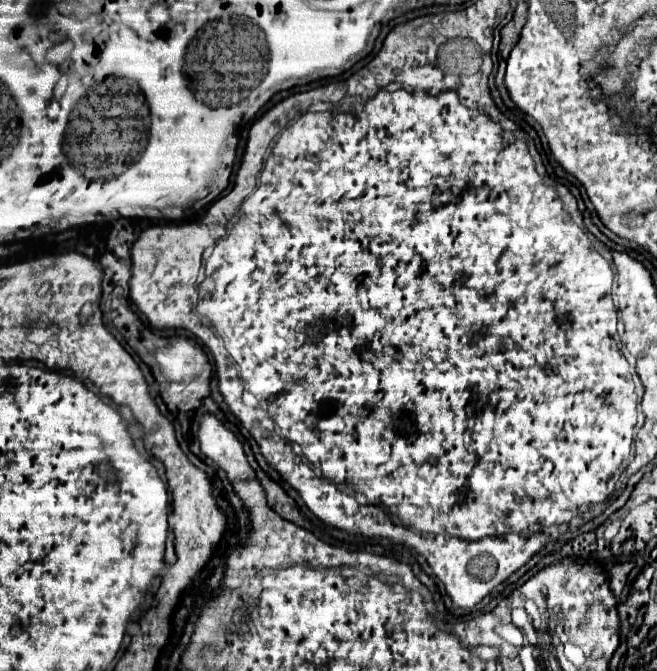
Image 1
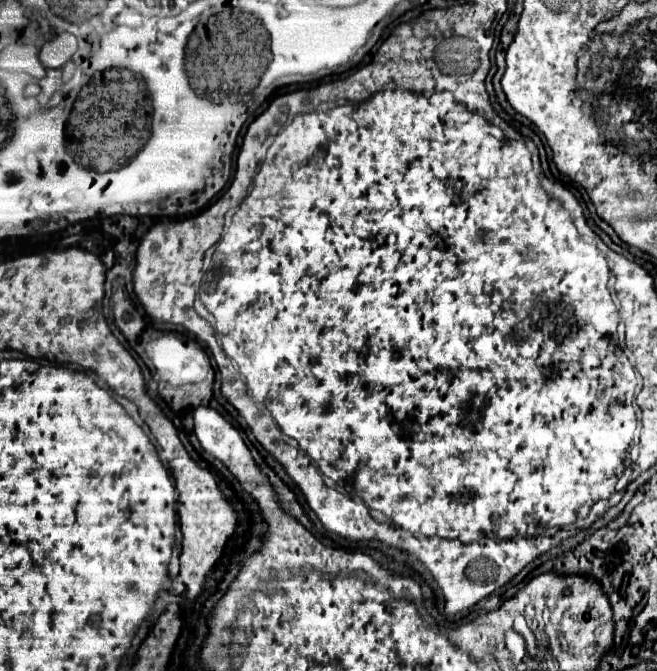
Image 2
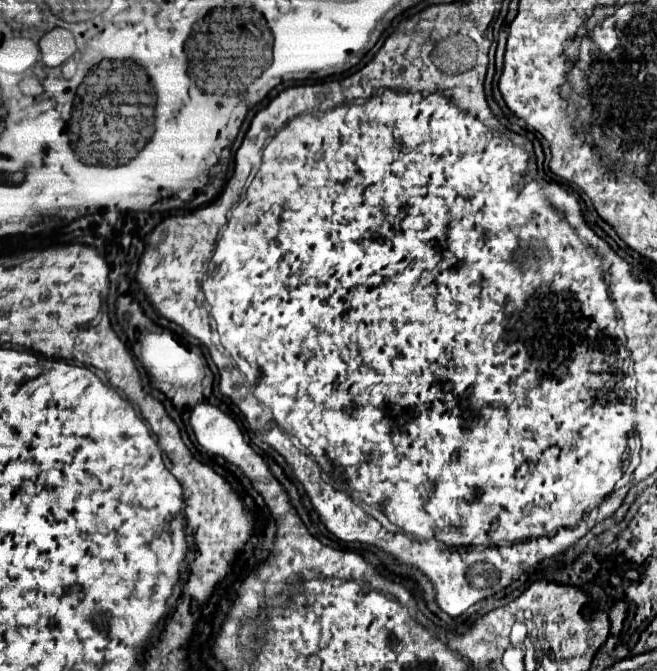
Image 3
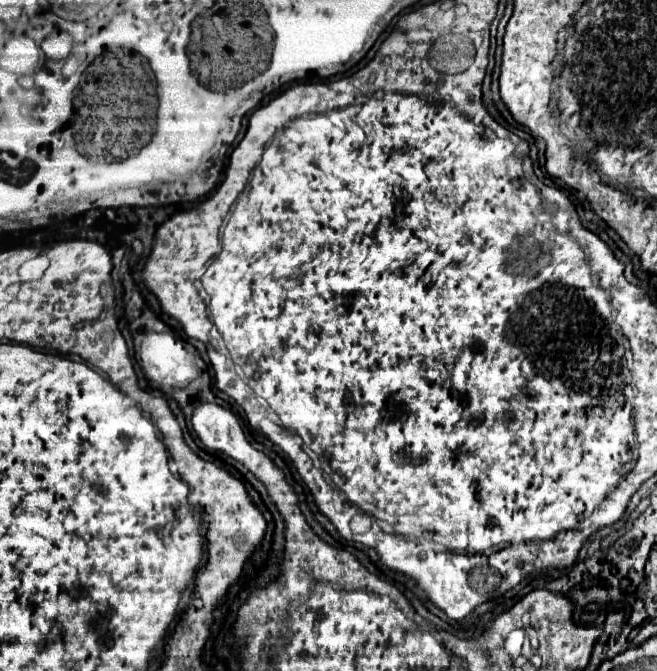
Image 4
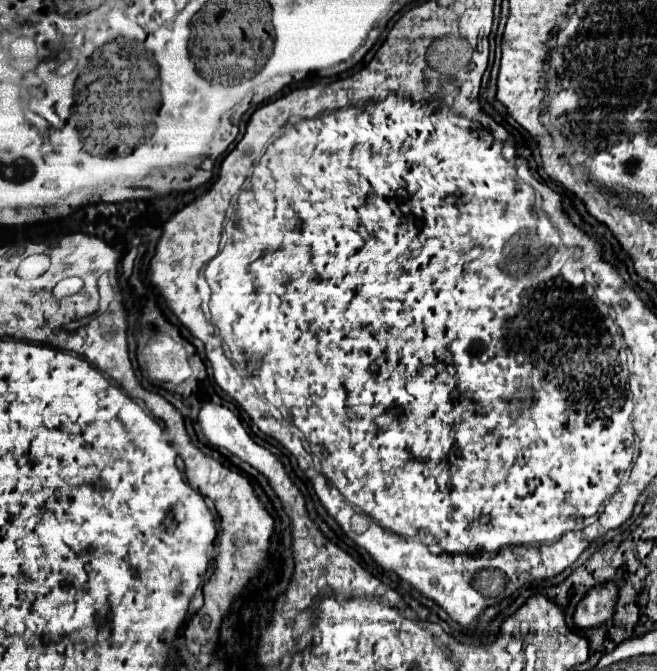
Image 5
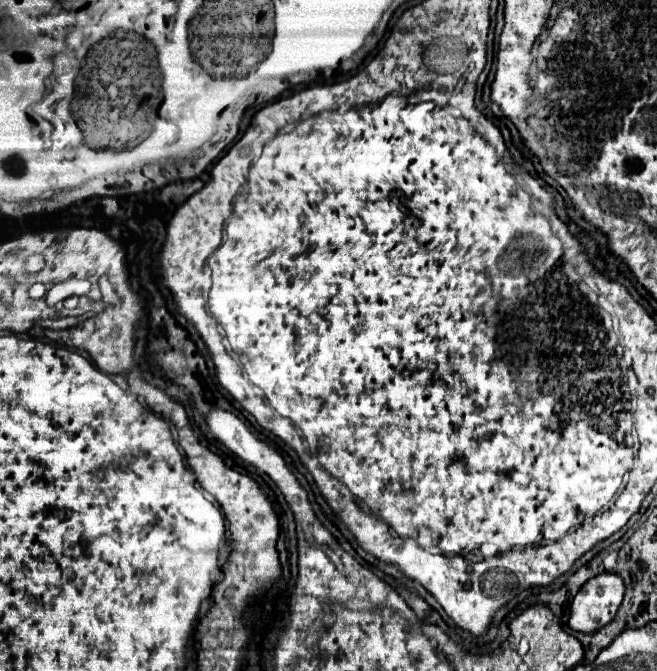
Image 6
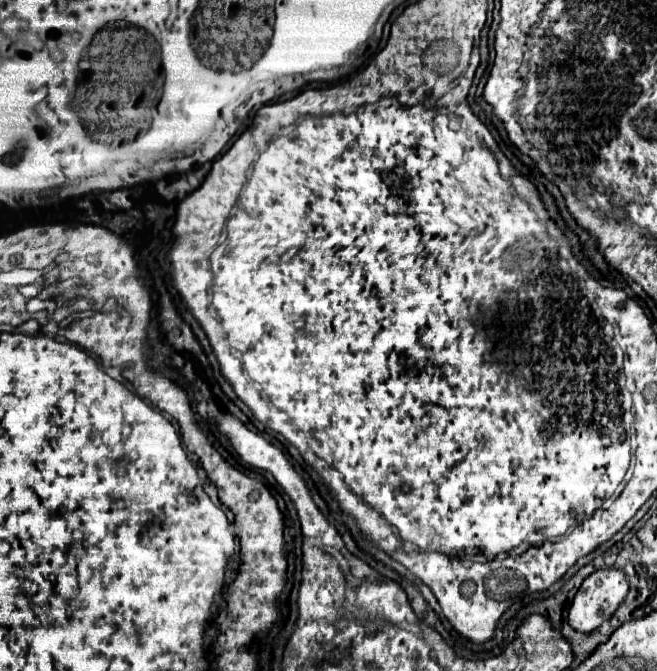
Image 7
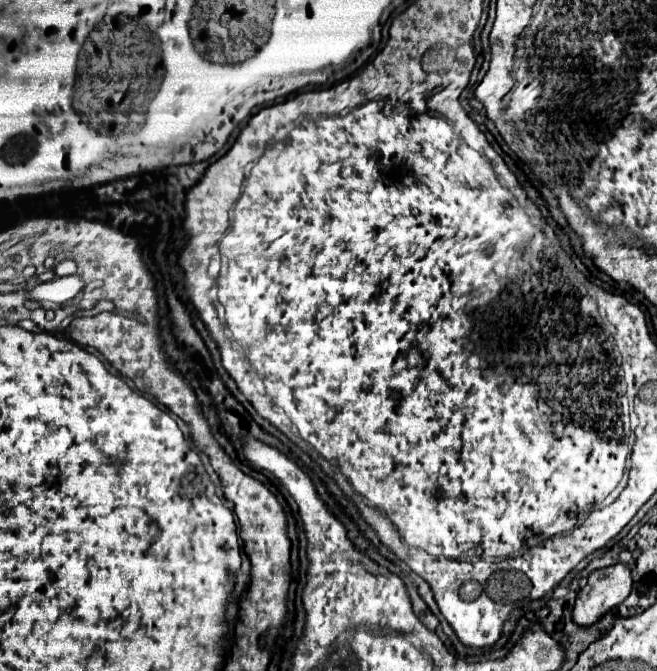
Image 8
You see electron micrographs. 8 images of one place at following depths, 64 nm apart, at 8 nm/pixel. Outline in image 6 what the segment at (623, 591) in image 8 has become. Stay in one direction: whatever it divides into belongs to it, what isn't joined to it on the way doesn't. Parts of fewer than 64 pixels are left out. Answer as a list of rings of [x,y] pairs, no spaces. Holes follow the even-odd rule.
[[[604,572],[590,578],[570,606],[568,626],[576,632],[596,632],[606,626],[622,604],[626,586],[620,574]]]

